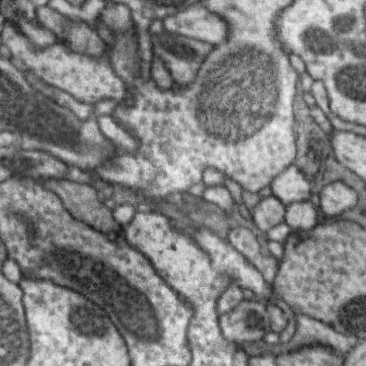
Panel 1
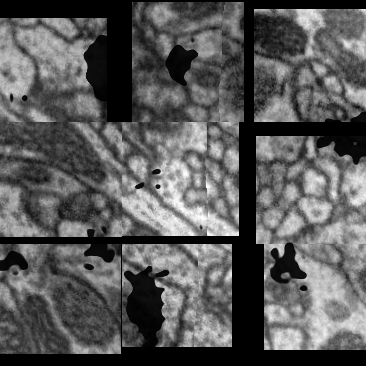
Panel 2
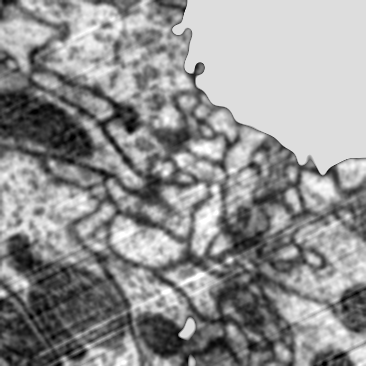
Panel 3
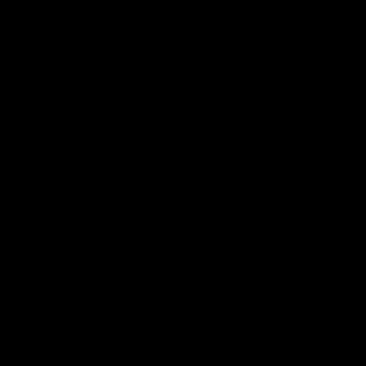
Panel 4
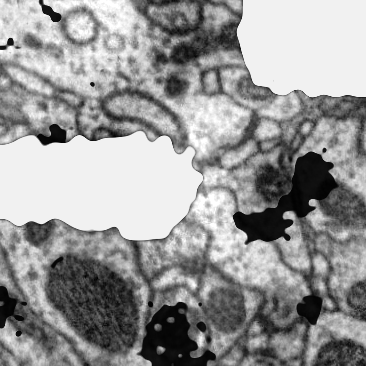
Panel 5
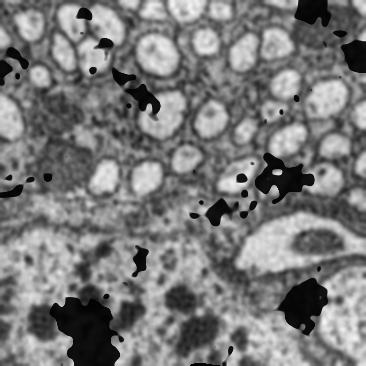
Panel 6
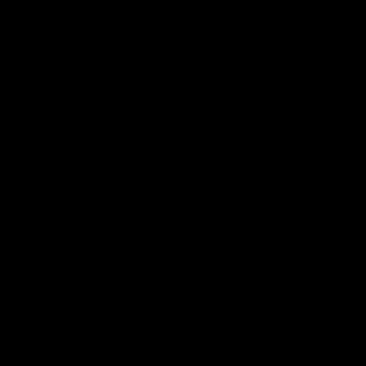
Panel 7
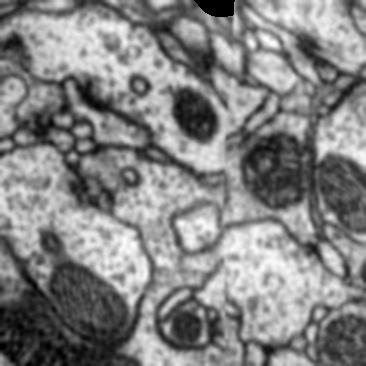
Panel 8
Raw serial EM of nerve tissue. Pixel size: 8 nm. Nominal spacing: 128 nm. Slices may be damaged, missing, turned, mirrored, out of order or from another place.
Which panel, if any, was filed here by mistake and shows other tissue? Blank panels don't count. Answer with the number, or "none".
6

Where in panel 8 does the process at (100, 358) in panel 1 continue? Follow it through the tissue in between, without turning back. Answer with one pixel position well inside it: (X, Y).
(93, 268)

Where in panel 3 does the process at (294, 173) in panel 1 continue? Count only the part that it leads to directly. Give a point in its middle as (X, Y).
(321, 195)

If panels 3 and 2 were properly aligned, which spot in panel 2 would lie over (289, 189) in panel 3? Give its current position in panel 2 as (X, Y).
(302, 187)

